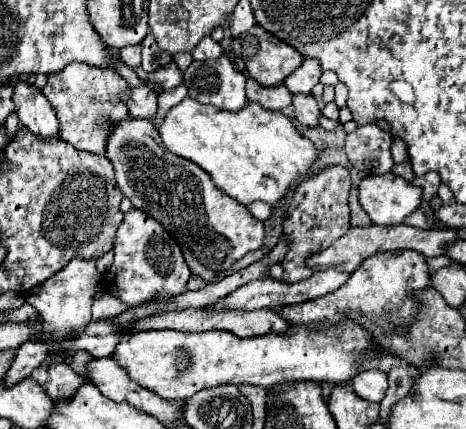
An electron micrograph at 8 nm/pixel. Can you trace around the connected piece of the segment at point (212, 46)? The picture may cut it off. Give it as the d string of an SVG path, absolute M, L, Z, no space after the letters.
M210 36L200 40L200 44L192 50L192 58L194 60L210 60L210 58L218 58L220 54L222 54L220 44L214 42Z

